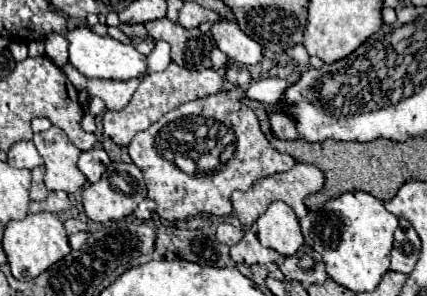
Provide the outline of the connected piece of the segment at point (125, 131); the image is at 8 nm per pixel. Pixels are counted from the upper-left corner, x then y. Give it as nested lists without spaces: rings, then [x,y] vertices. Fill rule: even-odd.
[[[170,63],[166,71],[162,73],[150,73],[146,75],[136,93],[132,95],[130,103],[122,109],[122,111],[106,111],[104,113],[104,135],[110,137],[114,143],[118,145],[128,145],[132,141],[132,137],[138,131],[148,129],[152,123],[156,123],[162,115],[166,115],[168,111],[176,109],[182,103],[200,99],[200,97],[208,97],[214,93],[222,91],[222,75],[214,69],[202,69],[202,71],[190,71],[186,67],[180,67],[176,63]]]

